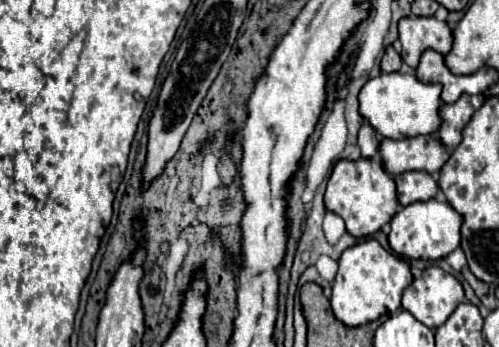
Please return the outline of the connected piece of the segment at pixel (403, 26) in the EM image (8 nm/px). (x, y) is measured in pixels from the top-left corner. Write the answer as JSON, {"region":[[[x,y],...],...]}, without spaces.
{"region":[[[407,16],[399,20],[399,40],[403,44],[401,58],[411,68],[417,68],[423,50],[431,48],[439,54],[447,54],[453,44],[453,34],[445,22],[419,16]]]}

